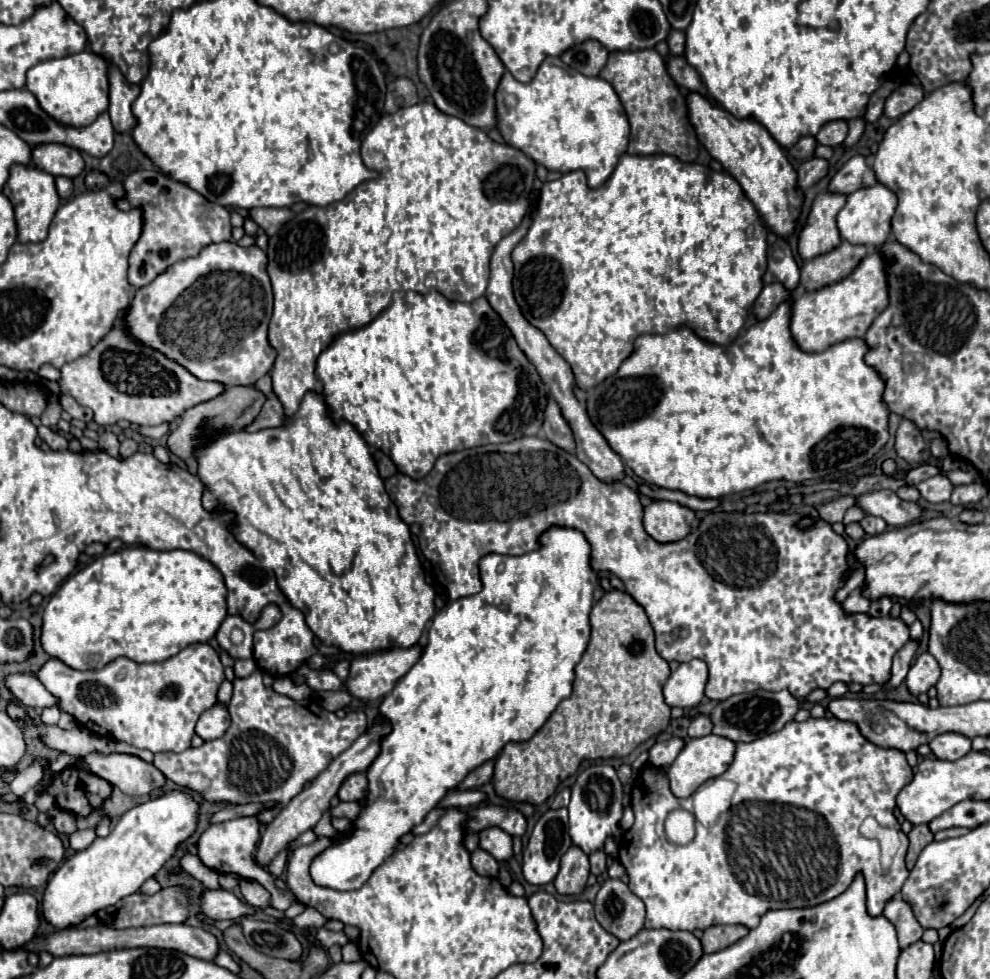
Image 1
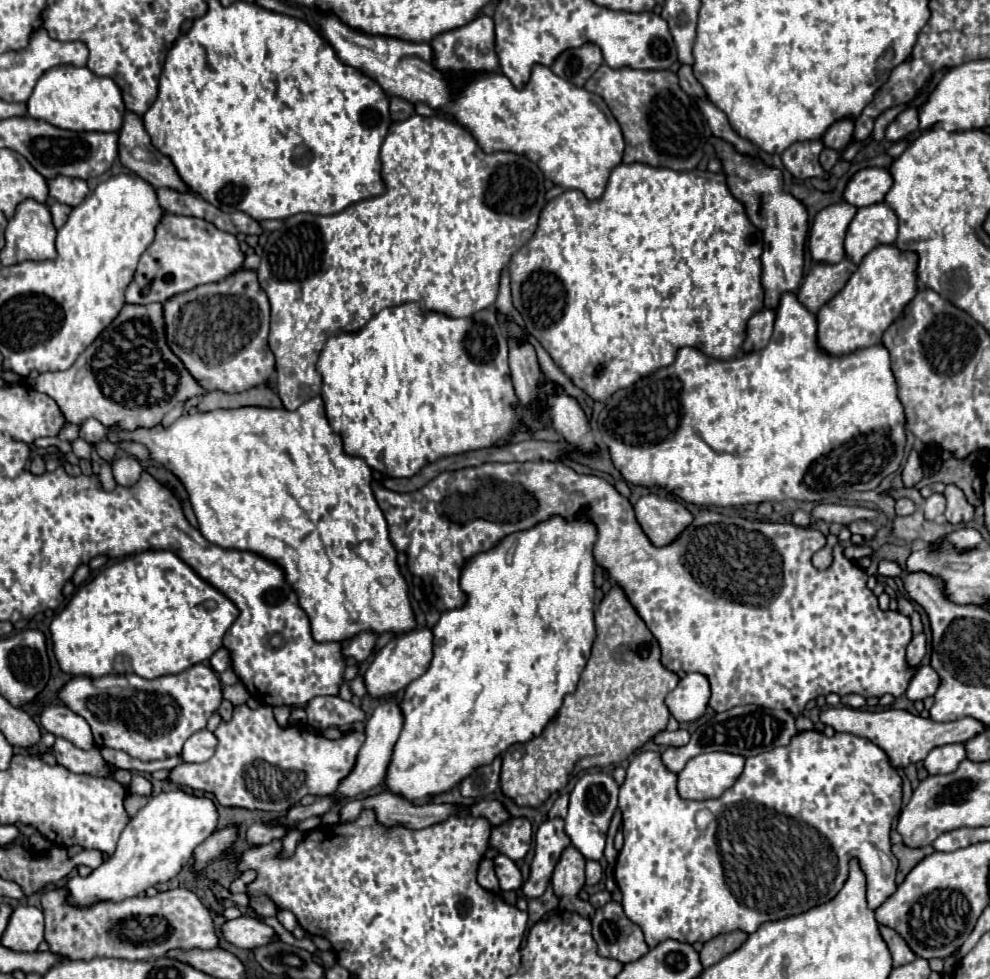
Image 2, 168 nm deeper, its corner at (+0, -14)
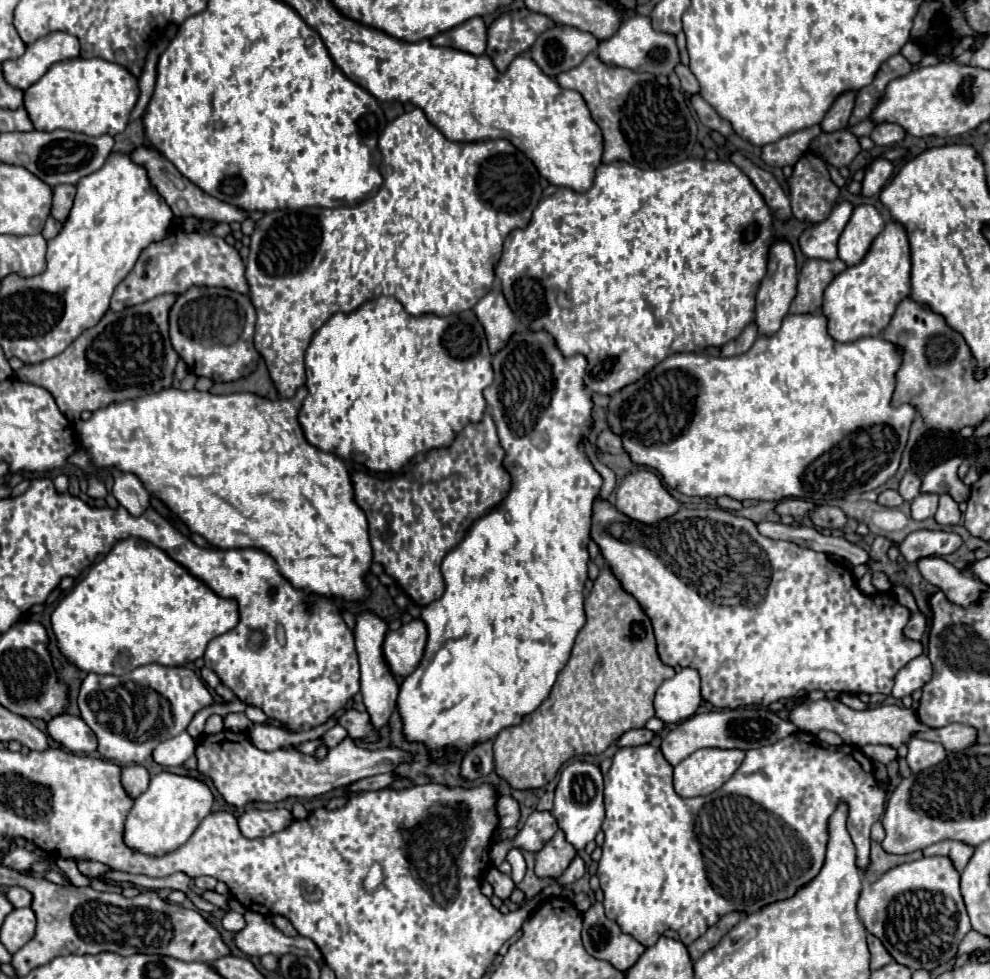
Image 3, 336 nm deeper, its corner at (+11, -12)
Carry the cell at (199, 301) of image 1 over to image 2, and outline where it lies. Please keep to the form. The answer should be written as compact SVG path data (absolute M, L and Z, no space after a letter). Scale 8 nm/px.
M239 270L223 282L203 284L189 292L177 294L165 302L165 322L167 322L167 342L169 348L183 360L191 376L207 390L239 392L251 386L265 384L275 368L275 356L267 346L269 334L269 300L261 290L255 272Z

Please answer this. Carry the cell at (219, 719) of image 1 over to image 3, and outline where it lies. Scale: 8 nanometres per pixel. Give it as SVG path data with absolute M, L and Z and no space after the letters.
M182 732L180 736L160 742L158 748L154 750L152 758L154 758L154 762L158 762L162 766L180 766L190 756L194 756L194 748L196 748L194 738L188 732Z

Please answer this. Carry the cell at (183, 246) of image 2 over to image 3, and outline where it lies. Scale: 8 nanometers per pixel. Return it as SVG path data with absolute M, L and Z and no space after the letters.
M182 226L170 228L164 240L148 244L132 272L118 284L110 308L114 312L128 306L148 302L162 294L184 294L190 286L222 286L228 290L248 294L248 284L244 278L244 262L236 248L226 244L224 238L212 232L184 232Z

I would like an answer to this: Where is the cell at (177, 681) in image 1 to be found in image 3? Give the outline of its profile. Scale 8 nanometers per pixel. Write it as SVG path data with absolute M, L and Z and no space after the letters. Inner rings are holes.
M148 664L124 676L88 674L80 684L76 704L82 720L96 734L98 752L106 760L142 764L152 756L160 742L184 732L198 710L216 702L194 670L184 666L166 668ZM152 692L156 698L152 698Z

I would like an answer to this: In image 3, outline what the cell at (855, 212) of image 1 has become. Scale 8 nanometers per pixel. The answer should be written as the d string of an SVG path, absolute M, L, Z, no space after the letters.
M860 204L854 208L850 222L846 224L840 240L838 240L838 256L848 266L858 264L868 252L872 240L884 230L886 222L882 214L868 204Z

